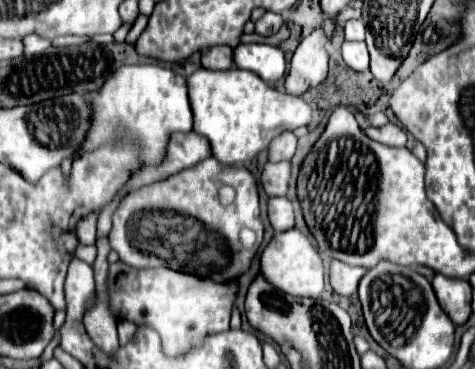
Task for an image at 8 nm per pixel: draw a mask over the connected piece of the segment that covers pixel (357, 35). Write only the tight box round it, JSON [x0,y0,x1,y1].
[344,20,366,41]

